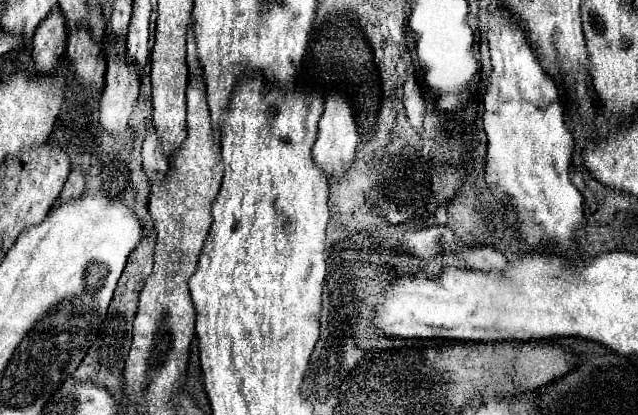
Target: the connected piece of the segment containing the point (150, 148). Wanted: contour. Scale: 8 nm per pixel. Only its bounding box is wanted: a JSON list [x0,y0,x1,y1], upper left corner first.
[141,124,169,182]

